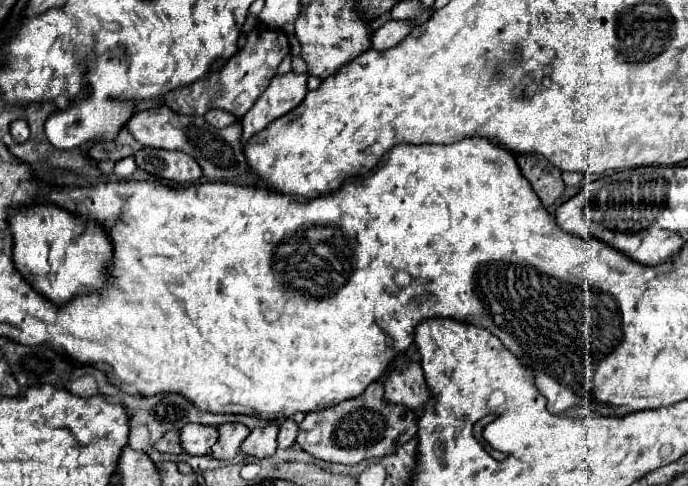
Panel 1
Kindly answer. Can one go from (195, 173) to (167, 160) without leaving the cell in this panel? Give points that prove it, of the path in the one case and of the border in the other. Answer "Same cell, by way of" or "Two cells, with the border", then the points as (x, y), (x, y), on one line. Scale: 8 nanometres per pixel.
Same cell, by way of (195, 171), (189, 161)

